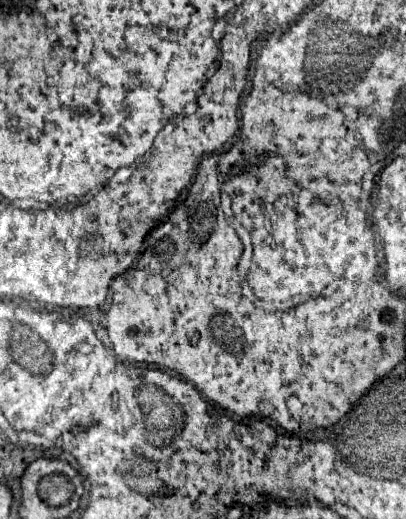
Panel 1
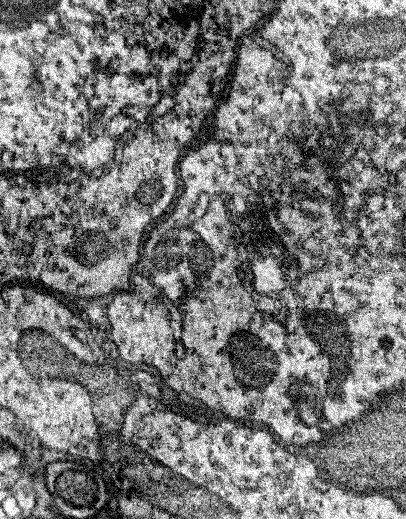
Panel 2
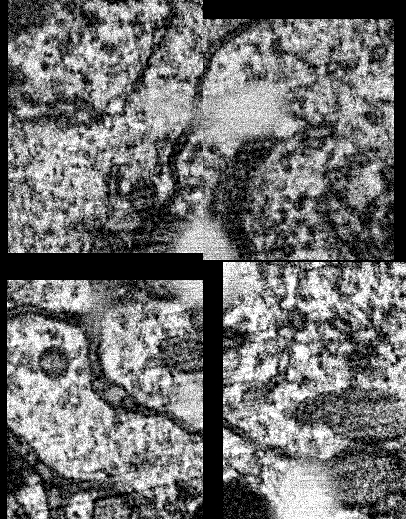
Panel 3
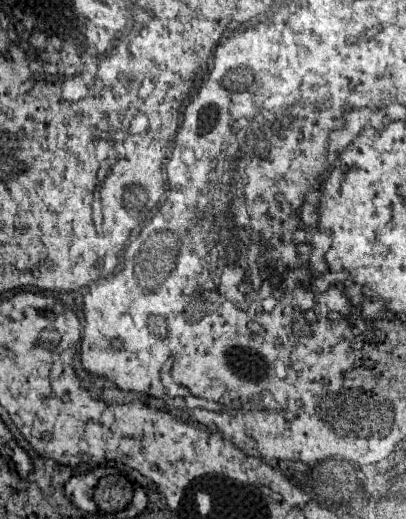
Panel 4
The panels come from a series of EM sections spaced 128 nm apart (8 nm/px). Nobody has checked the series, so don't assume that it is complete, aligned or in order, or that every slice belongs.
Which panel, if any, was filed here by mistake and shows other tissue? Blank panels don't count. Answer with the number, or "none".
none

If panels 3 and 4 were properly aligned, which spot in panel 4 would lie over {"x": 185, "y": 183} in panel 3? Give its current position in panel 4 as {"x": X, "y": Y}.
{"x": 178, "y": 190}

